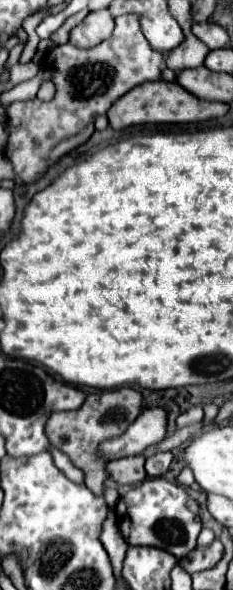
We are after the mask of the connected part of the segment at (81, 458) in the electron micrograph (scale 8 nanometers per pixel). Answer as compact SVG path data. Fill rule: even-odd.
M131 387L91 393L77 411L51 413L51 417L47 419L49 441L51 445L63 449L69 455L71 463L83 471L85 485L93 489L95 495L103 495L103 483L109 479L109 473L107 473L107 459L101 457L99 445L107 439L123 435L123 431L137 419L139 413L141 413L141 393Z

